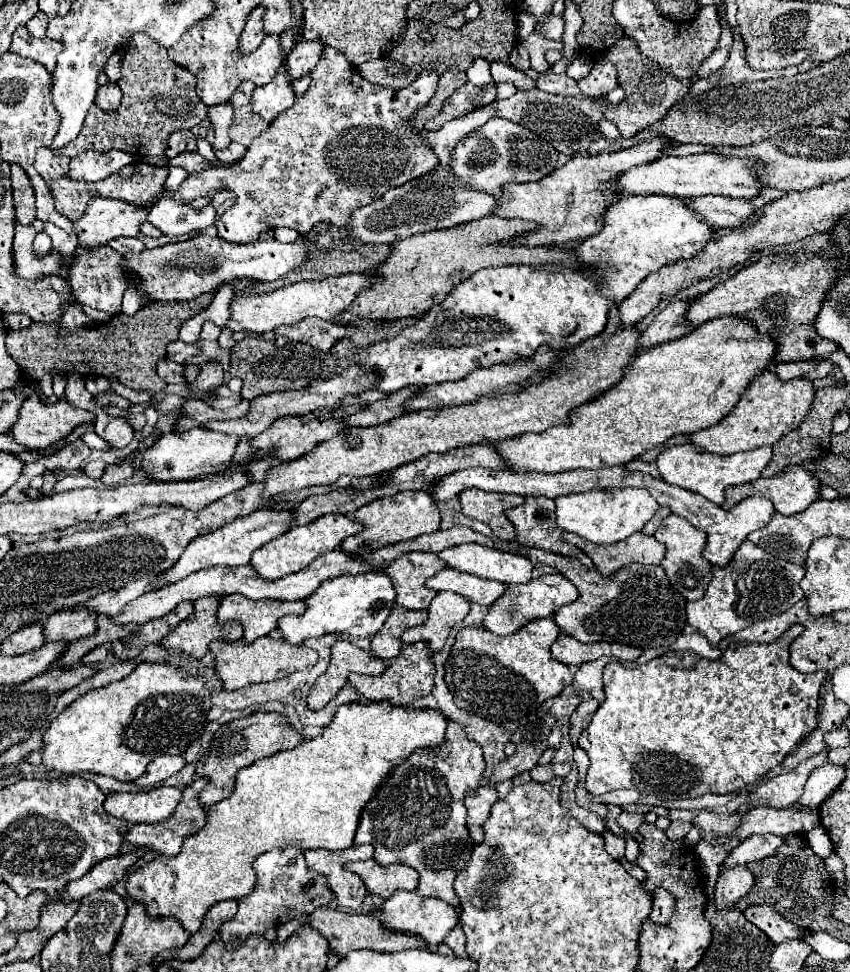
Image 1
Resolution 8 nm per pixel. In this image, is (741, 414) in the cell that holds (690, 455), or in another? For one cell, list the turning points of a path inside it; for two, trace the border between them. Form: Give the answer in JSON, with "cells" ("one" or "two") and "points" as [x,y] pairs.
{"cells":"two","points":[[690,443],[716,455],[736,454],[737,452],[751,451],[761,446],[772,446]]}

